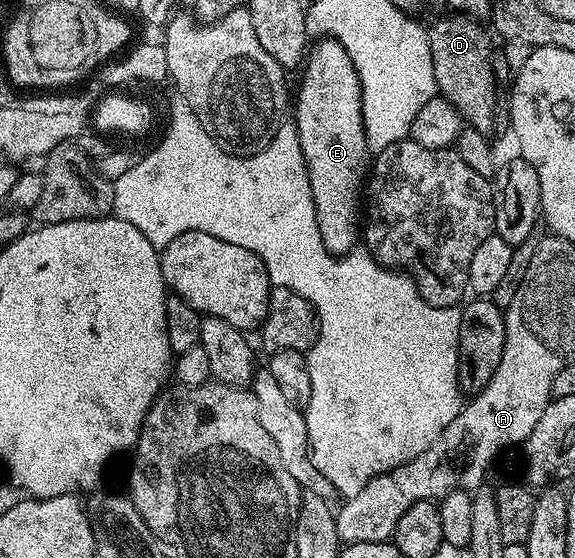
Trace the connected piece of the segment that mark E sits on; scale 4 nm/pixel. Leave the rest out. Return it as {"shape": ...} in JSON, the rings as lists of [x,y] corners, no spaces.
{"shape":[[[324,36],[317,42],[303,67],[304,80],[294,100],[294,125],[310,176],[318,232],[329,254],[343,256],[357,249],[362,238],[362,191],[370,170],[370,151],[362,120],[358,72],[346,48],[336,39]]]}

